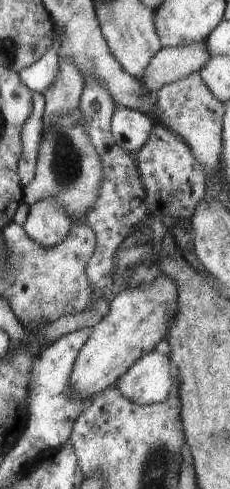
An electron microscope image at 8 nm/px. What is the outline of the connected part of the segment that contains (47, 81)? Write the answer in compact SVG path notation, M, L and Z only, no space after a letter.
M55 27L55 39L51 46L51 49L36 61L32 66L23 69L20 74L21 81L25 83L25 87L33 90L34 92L45 93L45 89L57 79L57 69L59 57L57 55L57 49L60 46L60 32L59 27Z

